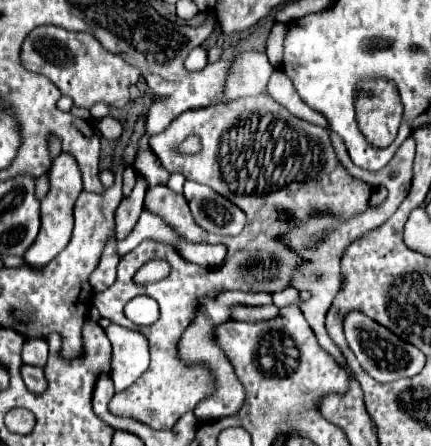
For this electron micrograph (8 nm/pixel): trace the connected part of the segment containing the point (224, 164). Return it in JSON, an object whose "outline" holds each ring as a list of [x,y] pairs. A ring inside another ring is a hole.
{"outline":[[[259,94],[259,96],[255,96],[255,98],[239,98],[239,100],[233,100],[233,102],[229,102],[229,104],[223,104],[223,106],[209,106],[209,108],[195,108],[195,110],[189,110],[189,112],[183,112],[183,114],[181,114],[179,118],[175,118],[175,120],[173,120],[173,122],[169,124],[169,128],[165,128],[165,130],[163,130],[163,132],[159,132],[159,134],[153,134],[153,136],[149,138],[149,146],[151,146],[151,150],[153,150],[153,152],[157,154],[157,158],[161,160],[161,164],[163,164],[163,166],[165,166],[165,168],[167,168],[169,172],[181,172],[181,174],[185,174],[185,177],[188,180],[198,181],[198,182],[201,182],[201,184],[205,184],[205,186],[211,186],[211,188],[215,188],[215,190],[219,190],[219,192],[221,192],[221,196],[229,196],[229,200],[231,200],[231,202],[235,202],[235,204],[237,204],[237,206],[239,206],[239,208],[241,208],[241,210],[243,210],[243,212],[247,214],[247,226],[245,226],[245,230],[243,230],[243,232],[241,232],[239,236],[211,236],[210,234],[207,234],[205,231],[203,231],[195,223],[193,216],[191,216],[191,210],[189,210],[187,200],[183,198],[183,194],[177,194],[177,192],[173,192],[173,190],[171,190],[171,188],[167,188],[167,186],[155,186],[155,188],[151,188],[151,190],[149,190],[149,192],[145,194],[145,208],[149,208],[151,212],[157,212],[157,215],[161,216],[163,220],[165,220],[165,222],[170,224],[170,226],[173,226],[173,228],[175,228],[175,230],[177,230],[177,232],[179,232],[181,236],[185,236],[187,240],[193,240],[193,242],[203,242],[203,238],[205,238],[205,242],[209,242],[209,244],[225,244],[225,246],[227,246],[227,256],[225,256],[225,260],[223,260],[223,264],[221,264],[219,268],[209,268],[209,270],[201,270],[201,272],[197,272],[197,274],[191,274],[191,276],[187,276],[187,260],[183,260],[183,258],[181,258],[181,256],[177,254],[177,250],[175,250],[173,246],[169,246],[169,244],[161,244],[161,242],[155,242],[155,240],[145,240],[145,242],[141,242],[141,244],[139,244],[139,246],[137,246],[137,248],[135,248],[133,252],[129,252],[129,254],[125,254],[125,256],[121,256],[121,262],[119,262],[119,268],[117,268],[117,282],[113,284],[113,288],[107,288],[105,292],[101,292],[101,294],[97,294],[97,296],[95,296],[95,306],[97,306],[97,310],[99,310],[99,314],[101,314],[101,318],[107,318],[107,320],[111,320],[111,322],[115,322],[115,324],[121,324],[121,326],[127,326],[127,328],[131,328],[131,330],[137,330],[137,332],[141,332],[141,334],[145,334],[145,336],[147,336],[147,340],[149,340],[149,348],[151,348],[151,364],[149,364],[149,368],[145,370],[145,374],[143,374],[143,376],[141,376],[141,378],[139,378],[139,380],[137,380],[137,382],[135,382],[135,384],[133,384],[133,386],[131,386],[129,390],[125,390],[125,392],[121,392],[121,394],[115,394],[115,396],[113,396],[113,400],[111,400],[111,402],[113,402],[113,412],[117,412],[119,416],[133,416],[135,420],[139,420],[139,422],[143,422],[143,424],[147,424],[147,426],[151,426],[151,428],[155,428],[155,430],[169,430],[169,428],[173,428],[173,426],[175,426],[175,423],[177,422],[177,420],[179,420],[179,418],[181,418],[181,416],[183,416],[185,412],[191,412],[191,410],[195,410],[195,406],[197,406],[197,404],[199,404],[201,400],[205,400],[207,396],[211,396],[211,394],[215,392],[215,378],[213,378],[213,374],[211,374],[211,370],[209,370],[207,366],[203,366],[203,364],[189,364],[189,362],[185,362],[185,360],[181,360],[181,358],[179,358],[179,352],[177,352],[177,346],[179,346],[179,340],[181,340],[181,334],[183,334],[183,332],[185,332],[185,330],[189,328],[189,324],[193,322],[193,318],[195,318],[195,314],[197,314],[197,308],[199,308],[199,304],[201,304],[201,300],[203,300],[203,298],[215,298],[215,296],[217,296],[217,294],[221,294],[223,290],[241,290],[241,292],[269,292],[269,294],[273,294],[273,292],[279,292],[279,290],[285,290],[285,288],[289,288],[289,286],[291,286],[291,278],[293,278],[293,270],[295,270],[295,268],[297,268],[297,266],[299,266],[299,264],[303,262],[303,258],[301,258],[299,254],[295,254],[295,252],[293,252],[293,250],[291,250],[289,246],[285,246],[285,242],[281,240],[281,238],[283,238],[283,236],[285,236],[285,234],[289,232],[289,222],[281,222],[281,216],[277,216],[277,212],[285,212],[285,208],[289,208],[289,212],[295,212],[295,216],[297,216],[297,218],[299,218],[301,222],[307,222],[307,220],[311,218],[311,214],[315,216],[315,212],[333,212],[333,214],[337,214],[337,216],[341,216],[343,220],[349,220],[349,218],[353,218],[353,216],[357,216],[357,214],[361,214],[361,212],[365,212],[365,210],[367,210],[367,206],[369,206],[369,196],[371,196],[371,192],[373,192],[373,190],[371,190],[371,186],[369,186],[369,184],[365,184],[365,182],[361,182],[361,180],[357,180],[357,178],[353,178],[353,176],[351,176],[351,174],[349,174],[349,172],[345,170],[345,168],[343,168],[343,164],[341,164],[341,162],[337,160],[337,154],[335,154],[335,148],[333,148],[333,144],[331,144],[331,140],[329,140],[329,132],[327,132],[325,128],[321,128],[321,126],[315,126],[315,124],[311,124],[311,122],[305,122],[305,120],[301,120],[301,118],[295,118],[295,116],[293,116],[293,114],[291,114],[291,112],[289,112],[287,108],[283,108],[281,104],[277,104],[277,102],[275,102],[275,100],[273,100],[273,98],[269,96],[269,94]],[[277,120],[283,120],[283,126],[289,126],[289,130],[291,130],[291,140],[295,140],[295,142],[297,142],[297,144],[293,144],[293,148],[289,148],[289,146],[285,146],[285,142],[283,142],[281,138],[277,140],[277,144],[273,144],[275,148],[269,148],[269,146],[265,146],[265,144],[269,142],[269,138],[271,138],[271,136],[269,136],[269,128],[267,128],[267,126],[271,126],[271,124],[275,124]],[[189,134],[197,134],[197,136],[201,138],[201,144],[203,144],[203,150],[201,150],[201,152],[199,152],[197,156],[189,156],[189,158],[185,158],[183,154],[175,154],[175,144],[179,144],[179,142],[183,142],[183,138],[185,138],[185,136],[189,136]],[[277,164],[281,164],[281,174],[279,174],[279,176],[275,178],[275,182],[271,184],[271,182],[267,182],[267,180],[269,180],[269,176],[273,176],[273,168],[277,168]],[[153,258],[163,258],[163,260],[167,260],[167,262],[171,264],[171,274],[169,274],[169,276],[167,276],[165,280],[161,280],[161,282],[155,282],[155,284],[147,284],[147,286],[137,286],[137,284],[133,282],[133,274],[137,272],[137,268],[141,268],[141,266],[143,266],[145,262],[149,262],[149,260],[153,260]],[[267,258],[273,258],[273,264],[255,264],[255,266],[251,266],[251,268],[245,268],[245,264],[247,264],[247,262],[251,262],[251,260],[259,260],[259,262],[263,262],[263,260],[267,260]],[[139,294],[145,294],[145,296],[149,296],[149,298],[153,298],[153,300],[155,300],[155,302],[159,304],[159,310],[161,310],[161,316],[159,316],[159,320],[157,320],[155,324],[151,324],[151,326],[137,326],[137,324],[131,324],[131,320],[127,320],[127,318],[125,318],[125,314],[123,314],[123,308],[125,308],[125,304],[127,304],[127,302],[129,302],[131,298],[135,298],[135,296],[139,296]]]}

